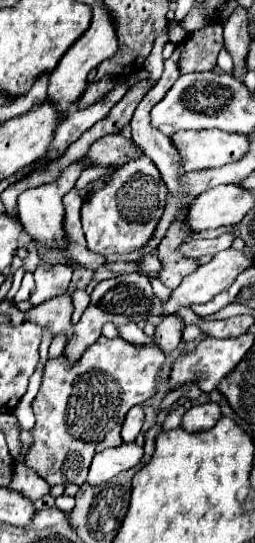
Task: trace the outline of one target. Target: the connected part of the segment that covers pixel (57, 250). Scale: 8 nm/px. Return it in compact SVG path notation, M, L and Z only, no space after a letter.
M77 161L69 167L65 167L61 171L61 175L47 185L39 185L33 189L27 189L19 195L17 199L17 209L19 209L19 221L23 225L23 229L33 237L33 241L45 245L45 255L43 255L43 263L47 265L47 269L51 269L53 265L69 265L69 257L63 253L69 245L65 229L63 229L63 215L65 215L65 207L63 207L63 197L73 189L75 181L79 179L83 171L83 163Z

